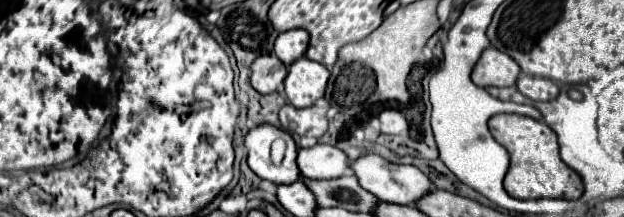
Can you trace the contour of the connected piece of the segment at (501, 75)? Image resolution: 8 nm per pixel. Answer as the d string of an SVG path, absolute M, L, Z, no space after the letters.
M489 47L473 69L473 83L479 87L513 87L519 75L519 65L503 51Z

